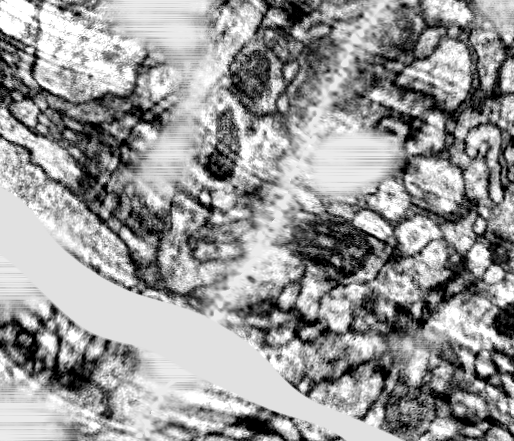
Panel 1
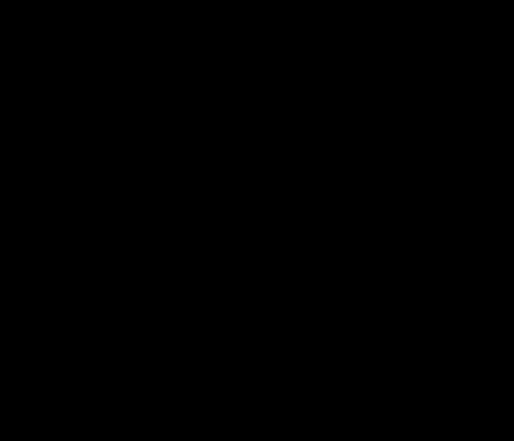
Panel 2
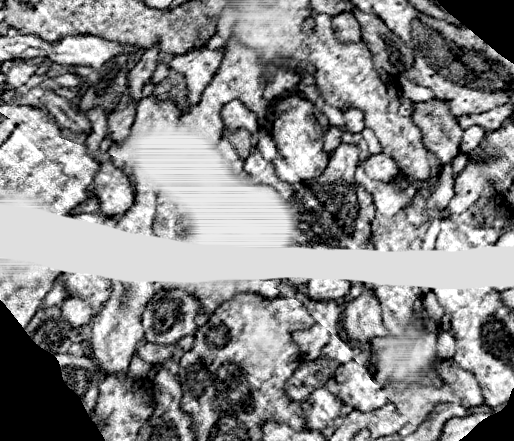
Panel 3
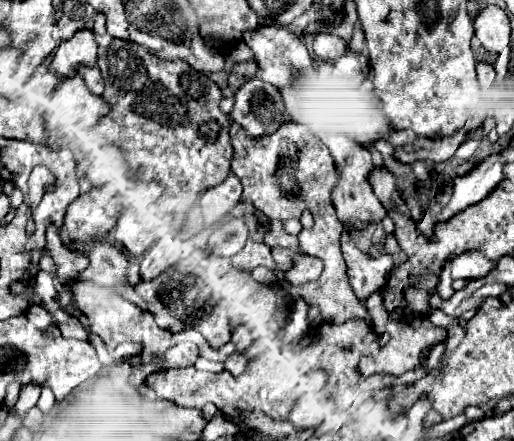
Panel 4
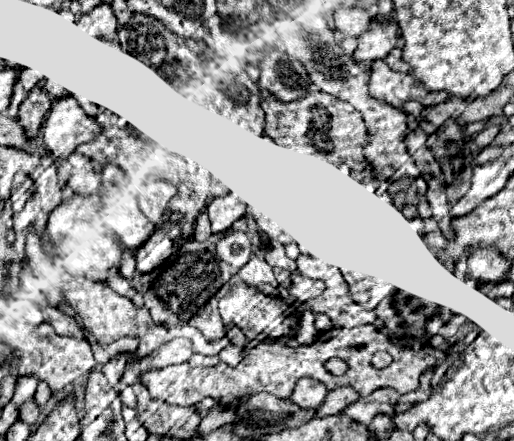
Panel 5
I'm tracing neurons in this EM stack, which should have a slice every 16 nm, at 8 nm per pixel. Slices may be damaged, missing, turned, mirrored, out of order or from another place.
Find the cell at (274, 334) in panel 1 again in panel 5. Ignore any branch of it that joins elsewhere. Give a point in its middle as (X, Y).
(232, 355)

